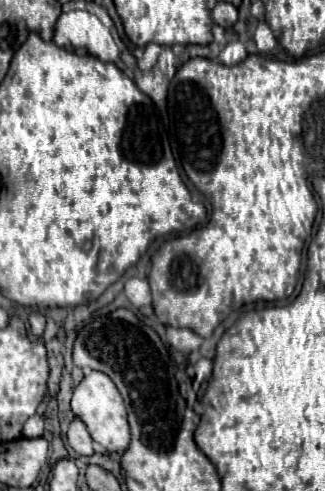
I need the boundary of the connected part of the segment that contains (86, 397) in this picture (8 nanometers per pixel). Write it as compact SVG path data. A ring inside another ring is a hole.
M89 372L79 386L73 390L71 398L71 410L73 414L87 426L91 438L101 444L105 450L121 452L129 446L129 424L127 424L127 410L123 404L123 398L117 390L117 386L111 382L111 378L103 372Z

